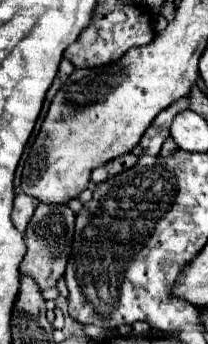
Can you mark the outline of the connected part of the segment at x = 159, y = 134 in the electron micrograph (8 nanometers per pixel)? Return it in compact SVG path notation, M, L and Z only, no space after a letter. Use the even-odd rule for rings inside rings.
M184 96L184 98L180 98L178 102L174 102L172 106L164 108L164 110L154 118L154 122L146 128L146 132L144 132L142 140L138 142L138 146L134 146L134 150L132 150L132 152L134 152L136 156L138 156L138 154L158 156L162 142L164 142L164 140L166 140L166 136L170 134L170 122L174 120L174 116L176 116L178 112L186 110L188 106L190 106L190 98L188 98L188 96Z

